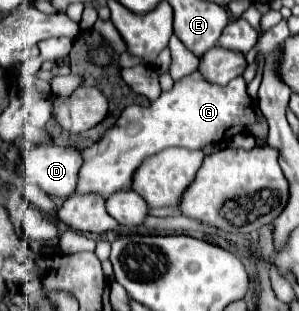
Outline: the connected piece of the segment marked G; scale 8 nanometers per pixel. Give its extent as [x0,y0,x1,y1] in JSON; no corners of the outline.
[76,71,266,197]

